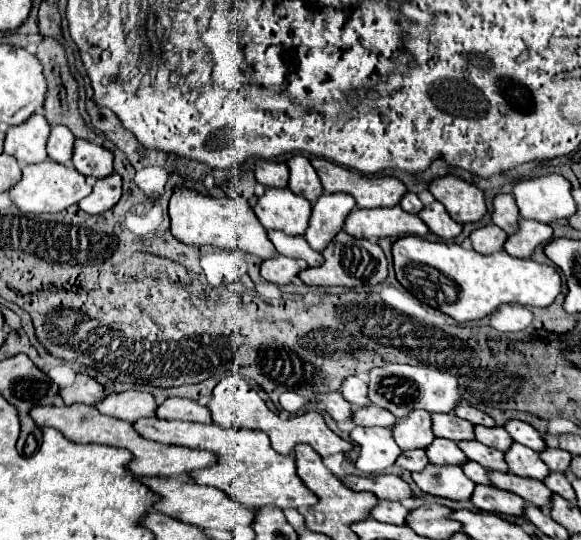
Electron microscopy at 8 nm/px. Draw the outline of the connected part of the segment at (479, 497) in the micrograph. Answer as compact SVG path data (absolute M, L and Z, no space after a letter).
M476 485L472 503L480 511L488 511L504 517L524 517L524 507L526 507L524 499L520 499L518 495L512 495L498 487L486 487L486 485Z

